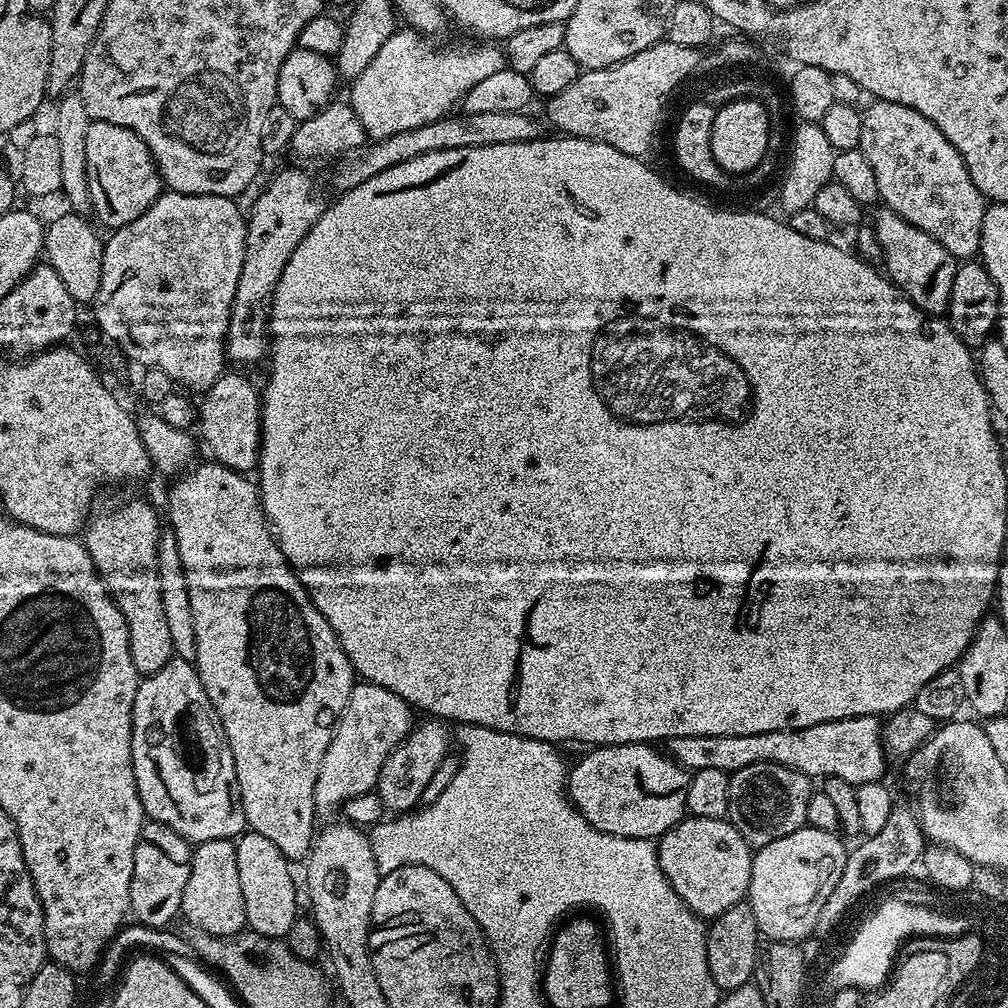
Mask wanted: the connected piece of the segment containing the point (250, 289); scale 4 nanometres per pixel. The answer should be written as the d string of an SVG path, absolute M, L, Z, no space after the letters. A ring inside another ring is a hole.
M284 168L264 189L252 208L252 216L247 217L248 233L246 234L246 250L242 262L242 274L238 274L238 290L234 290L234 306L230 314L230 326L228 327L228 343L226 356L229 361L237 360L240 364L256 364L260 359L267 357L270 352L270 333L268 331L268 318L272 295L278 286L278 280L282 278L282 270L286 270L286 262L290 262L290 254L298 250L298 242L310 234L310 230L318 222L318 218L324 212L325 201L316 197L312 189L312 180L300 168Z

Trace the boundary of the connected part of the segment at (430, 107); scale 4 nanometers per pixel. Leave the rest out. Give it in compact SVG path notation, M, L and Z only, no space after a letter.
M401 27L390 38L386 38L386 43L383 44L382 50L378 50L378 54L374 54L374 59L370 62L370 66L366 66L366 70L362 70L362 74L358 74L355 80L351 81L352 97L350 103L354 114L358 114L358 122L362 122L362 130L365 137L369 141L381 140L382 138L390 138L390 134L399 134L402 130L414 130L414 126L426 126L426 122L434 122L438 118L449 115L453 111L452 108L463 101L464 95L469 92L478 82L482 82L489 74L494 74L498 70L502 70L506 66L506 56L503 51L500 52L499 47L488 46L492 48L435 48L432 44L427 44L425 37L421 33L407 27Z

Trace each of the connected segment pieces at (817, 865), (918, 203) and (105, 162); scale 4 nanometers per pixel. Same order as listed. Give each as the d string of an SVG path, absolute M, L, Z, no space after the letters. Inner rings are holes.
M803 827L755 849L746 902L754 910L761 937L781 942L804 942L816 931L818 914L842 878L848 857L845 841L836 832Z
M876 100L863 109L859 149L874 170L883 207L910 222L910 226L926 230L934 242L946 246L951 256L972 258L979 253L984 195L974 186L962 154L930 118L922 118L910 106Z
M94 120L90 130L86 133L86 150L88 151L88 178L94 185L95 195L98 197L98 212L104 215L104 224L108 230L115 230L134 222L144 211L162 195L162 173L156 166L146 142L134 134L126 126L114 126L114 122Z

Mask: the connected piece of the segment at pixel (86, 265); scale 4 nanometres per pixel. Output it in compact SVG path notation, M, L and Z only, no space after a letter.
M71 210L65 213L65 216L60 216L57 220L47 221L43 255L46 257L46 263L58 272L67 293L76 300L77 305L88 306L95 301L98 286L102 282L104 240L92 229L87 215L77 214Z

